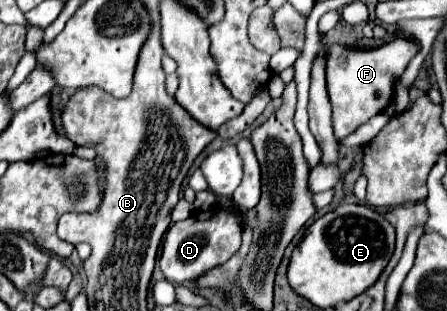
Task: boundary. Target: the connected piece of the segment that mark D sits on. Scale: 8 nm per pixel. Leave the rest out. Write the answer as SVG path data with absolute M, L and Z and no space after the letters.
M226 209L218 213L212 211L198 211L184 221L174 223L162 243L162 257L158 261L164 277L170 283L186 283L194 281L196 277L204 275L208 269L226 263L242 245L242 225L238 223L236 215Z

